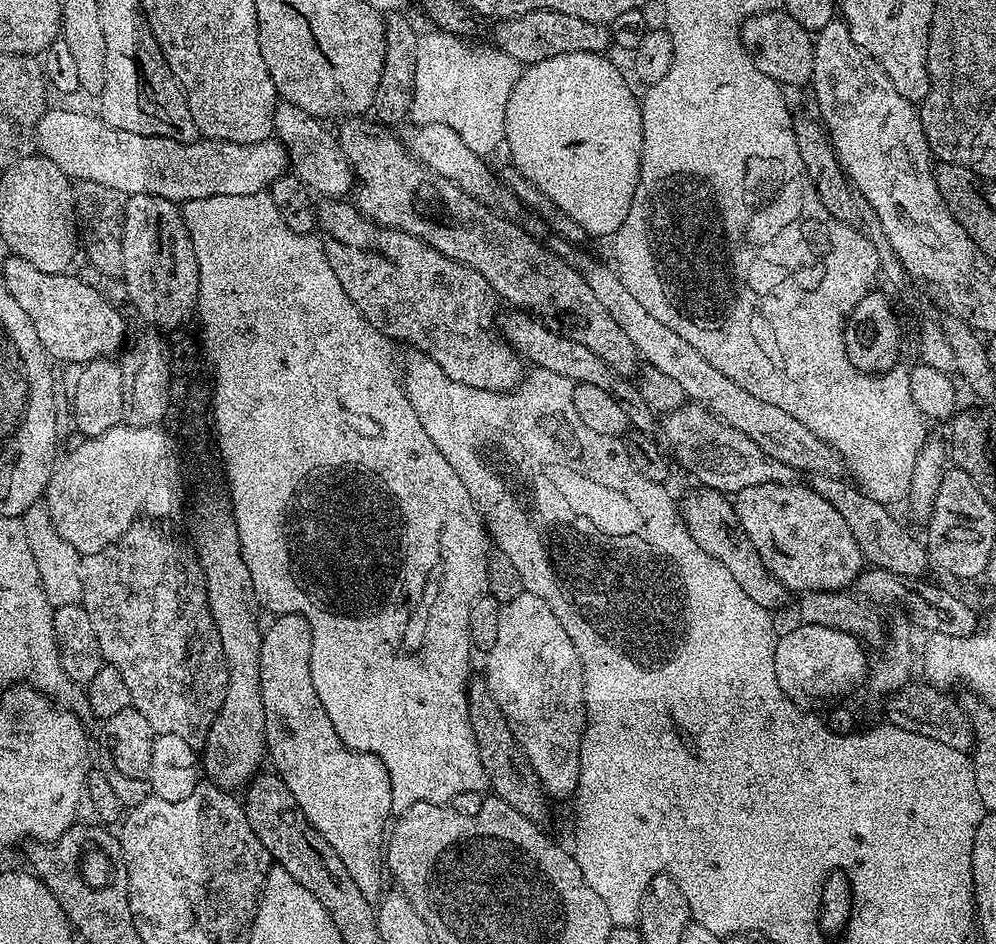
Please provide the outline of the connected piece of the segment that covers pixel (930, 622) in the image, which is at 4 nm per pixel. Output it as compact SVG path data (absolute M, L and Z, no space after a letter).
M868 566L856 579L854 588L872 606L877 606L876 604L904 604L903 611L910 616L913 622L924 628L933 628L941 631L942 634L951 636L968 636L971 632L976 631L978 616L976 620L975 610L966 601L959 600L954 593L943 592L940 588L924 588L917 596L908 596L907 586L909 585L896 574L887 572L885 569Z

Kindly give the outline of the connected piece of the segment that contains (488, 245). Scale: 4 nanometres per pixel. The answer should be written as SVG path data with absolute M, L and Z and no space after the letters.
M348 118L343 121L338 132L338 143L344 156L352 163L353 177L358 181L354 188L354 203L357 210L383 228L397 228L400 232L410 234L422 242L426 242L435 252L442 253L459 264L465 264L469 273L475 274L483 283L489 284L501 301L509 300L517 309L539 318L554 332L560 332L574 342L586 346L586 350L594 350L602 346L604 356L602 362L616 364L635 364L636 347L629 336L623 332L622 326L614 322L614 318L606 312L598 302L584 276L575 267L568 265L560 256L555 256L544 244L539 244L528 232L523 232L512 218L505 218L499 211L466 194L450 178L442 178L442 174L434 174L430 166L426 166L404 148L388 132L372 132L372 128L364 118Z

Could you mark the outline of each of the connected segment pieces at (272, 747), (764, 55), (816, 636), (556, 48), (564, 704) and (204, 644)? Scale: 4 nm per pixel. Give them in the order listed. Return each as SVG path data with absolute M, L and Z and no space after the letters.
M293 612L277 615L273 620L276 621L263 629L260 638L260 685L266 714L264 742L267 759L270 764L272 760L271 767L276 775L286 782L290 794L294 794L294 802L298 802L310 826L314 826L314 830L318 830L318 834L330 842L334 854L342 858L342 866L346 866L358 890L362 890L366 899L379 901L384 880L386 884L386 876L382 871L382 849L386 844L386 829L394 812L390 774L374 754L355 752L353 748L345 746L342 738L338 738L338 730L334 730L330 718L326 718L326 710L322 710L322 702L318 702L318 694L310 678L310 622Z
M784 10L758 12L744 22L740 30L740 39L748 49L756 65L771 80L781 86L787 84L807 85L812 79L814 70L814 36L811 31L803 28Z
M798 624L795 625L796 628L788 631L786 634L781 633L777 637L777 642L775 646L774 654L774 670L775 677L778 678L778 684L782 688L782 692L786 694L791 701L795 702L796 706L802 710L820 710L822 706L827 707L832 703L841 701L842 697L848 695L850 692L854 691L864 680L867 681L868 675L868 660L864 652L865 645L857 639L856 636L850 635L849 632L834 630L832 627L826 626L814 626L813 624Z
M538 10L537 12L527 12L521 16L512 16L508 20L500 20L496 28L495 44L499 51L510 54L521 66L537 64L546 58L554 58L558 54L570 54L571 52L598 52L607 53L613 43L613 33L603 24L591 24L574 14L562 14L561 12L551 12L550 10Z
M534 594L519 595L500 605L498 634L494 646L487 649L488 665L482 672L488 681L490 694L506 716L506 722L523 751L525 759L543 785L549 797L575 797L580 773L580 743L584 737L584 683L582 662L570 642L570 634L562 630L562 622L554 618L550 606Z
M137 522L118 538L106 550L98 550L98 554L80 557L81 594L82 603L86 614L90 614L90 626L94 626L94 638L98 642L98 650L102 654L104 664L114 667L122 674L127 689L130 690L132 699L131 707L136 708L150 722L153 733L156 736L164 734L176 734L184 738L193 746L203 745L208 736L210 726L214 718L218 718L218 710L222 710L222 698L226 698L226 686L228 685L228 663L222 650L222 638L218 638L218 630L214 626L214 618L210 614L210 602L206 594L206 578L202 574L202 566L191 551L188 552L176 540L171 540L160 528L155 528L152 522Z

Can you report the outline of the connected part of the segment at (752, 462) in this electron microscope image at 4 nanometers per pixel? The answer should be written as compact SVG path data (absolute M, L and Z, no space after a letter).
M691 402L677 412L669 412L663 417L671 428L671 437L676 446L677 456L689 468L696 469L695 479L703 487L713 488L725 494L735 494L750 486L763 484L795 484L798 472L795 468L786 466L786 462L778 462L778 458L770 458L766 450L750 442L746 434L734 430L728 424L723 424L717 416Z

